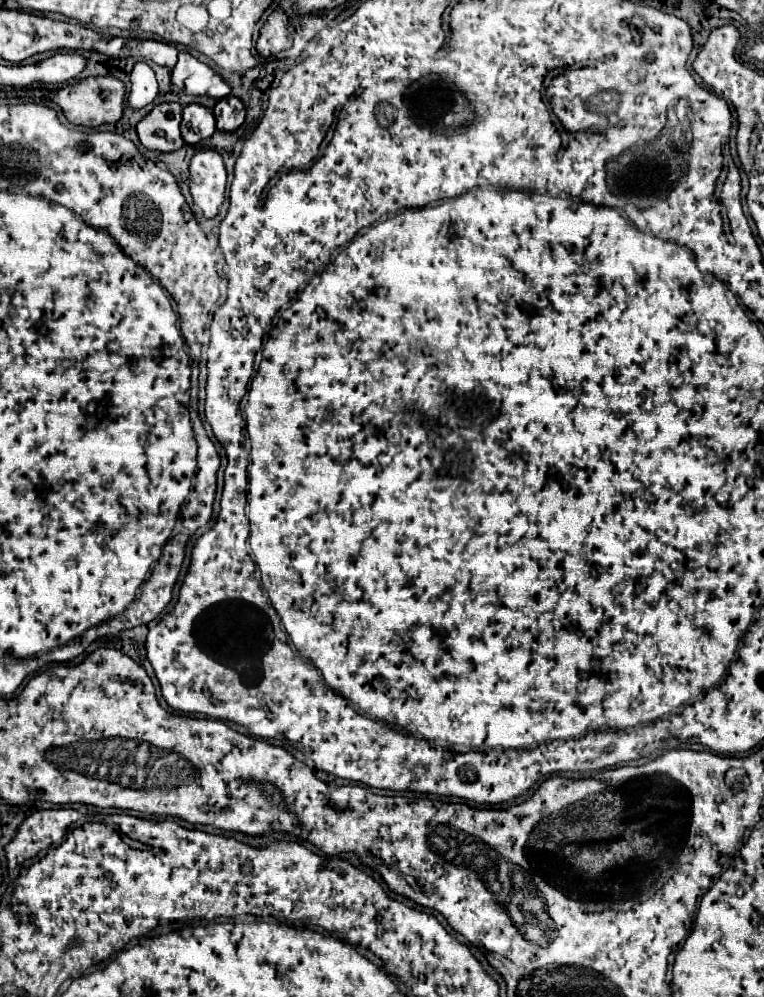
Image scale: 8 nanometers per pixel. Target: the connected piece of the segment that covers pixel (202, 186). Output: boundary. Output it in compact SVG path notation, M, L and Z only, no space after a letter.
M205 149L199 151L189 165L189 189L193 195L195 205L201 207L203 215L207 219L213 219L225 199L225 183L227 183L227 173L225 173L225 165L223 165L223 157L215 151L215 149Z

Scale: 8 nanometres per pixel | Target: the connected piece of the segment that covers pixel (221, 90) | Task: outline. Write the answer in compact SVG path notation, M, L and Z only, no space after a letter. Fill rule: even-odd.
M179 53L179 61L171 71L171 83L187 95L207 95L213 99L223 99L231 93L229 85L191 53Z

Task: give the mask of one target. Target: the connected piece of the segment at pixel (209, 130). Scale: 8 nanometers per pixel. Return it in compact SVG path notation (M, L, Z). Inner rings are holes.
M187 105L183 109L181 135L187 145L197 145L215 133L215 117L203 105Z

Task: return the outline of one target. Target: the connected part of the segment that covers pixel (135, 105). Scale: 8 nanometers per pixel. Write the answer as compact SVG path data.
M143 61L135 63L131 71L131 93L127 97L127 105L133 111L137 111L149 105L155 97L157 97L157 81L153 69Z

